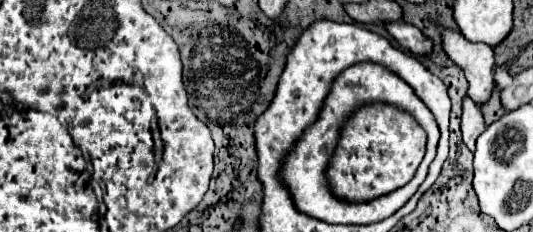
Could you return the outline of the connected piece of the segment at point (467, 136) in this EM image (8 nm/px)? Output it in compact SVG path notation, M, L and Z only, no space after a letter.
M470 98L464 100L464 112L462 112L462 136L464 136L464 144L474 150L474 142L476 138L486 130L486 124L484 124L484 118L482 118L482 112L478 108L478 104Z

